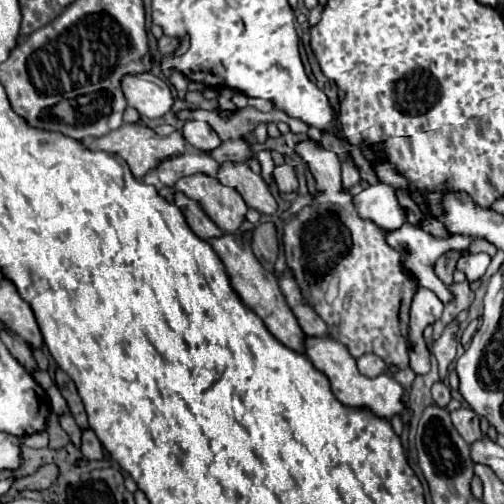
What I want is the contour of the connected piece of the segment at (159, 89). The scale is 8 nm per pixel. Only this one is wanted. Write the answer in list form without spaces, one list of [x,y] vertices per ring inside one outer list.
[[[151,73],[129,75],[121,81],[121,85],[127,103],[135,107],[141,117],[161,119],[173,109],[173,95],[169,85]]]

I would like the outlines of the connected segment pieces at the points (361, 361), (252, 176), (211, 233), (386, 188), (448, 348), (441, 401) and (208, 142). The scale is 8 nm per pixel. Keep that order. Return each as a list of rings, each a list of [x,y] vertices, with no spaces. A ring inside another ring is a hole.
[[[373,353],[359,357],[359,359],[357,359],[357,367],[359,367],[359,371],[361,371],[363,375],[367,375],[367,377],[377,377],[377,375],[381,375],[381,373],[387,373],[387,363],[385,363],[381,357],[373,355]]]
[[[223,163],[217,179],[227,187],[235,187],[249,209],[255,209],[261,215],[273,215],[277,211],[277,201],[273,199],[269,187],[247,163]]]
[[[181,191],[175,193],[175,205],[183,211],[187,225],[193,229],[193,233],[201,239],[213,239],[213,237],[223,237],[223,231],[203,213],[197,201],[185,197]]]
[[[371,185],[355,195],[355,207],[363,219],[371,219],[385,231],[401,229],[407,223],[407,213],[399,205],[391,185]]]
[[[453,320],[444,329],[442,336],[431,346],[430,351],[438,361],[439,375],[442,381],[448,378],[448,367],[456,358],[459,323]]]
[[[435,383],[433,385],[433,401],[439,405],[439,407],[447,407],[449,401],[451,401],[451,391],[445,383]]]
[[[187,121],[183,127],[183,135],[193,149],[203,153],[211,153],[221,145],[219,135],[205,121]]]

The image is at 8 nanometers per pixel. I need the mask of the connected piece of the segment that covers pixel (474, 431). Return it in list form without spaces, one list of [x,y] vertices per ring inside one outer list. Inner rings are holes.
[[[461,407],[457,411],[451,413],[451,421],[455,425],[455,429],[459,431],[459,435],[471,445],[475,443],[477,439],[481,439],[481,427],[479,427],[479,417],[477,413],[473,413],[471,409],[467,407]]]

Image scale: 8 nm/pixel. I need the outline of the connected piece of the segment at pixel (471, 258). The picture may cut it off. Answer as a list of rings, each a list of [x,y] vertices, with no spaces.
[[[487,253],[463,255],[457,263],[457,269],[461,269],[467,275],[467,279],[479,279],[485,275],[489,263],[491,263],[491,257]]]

